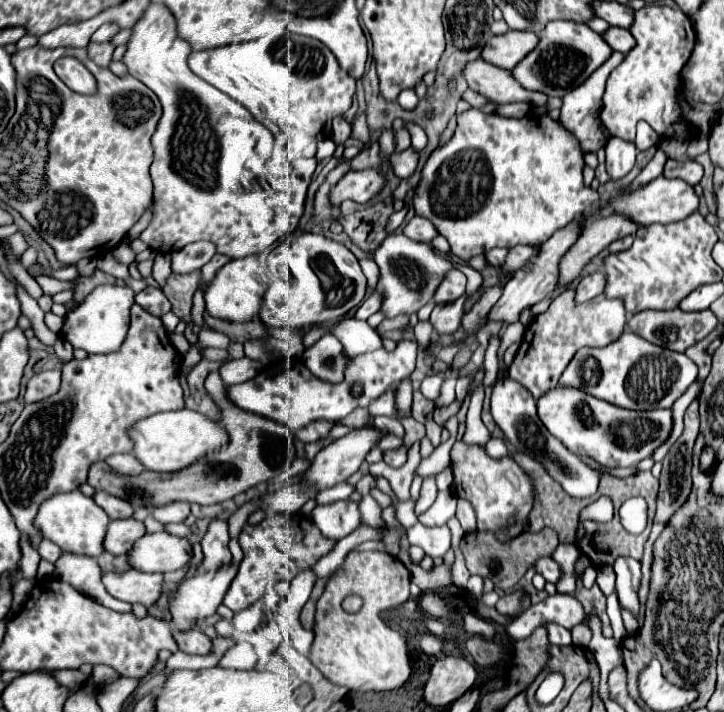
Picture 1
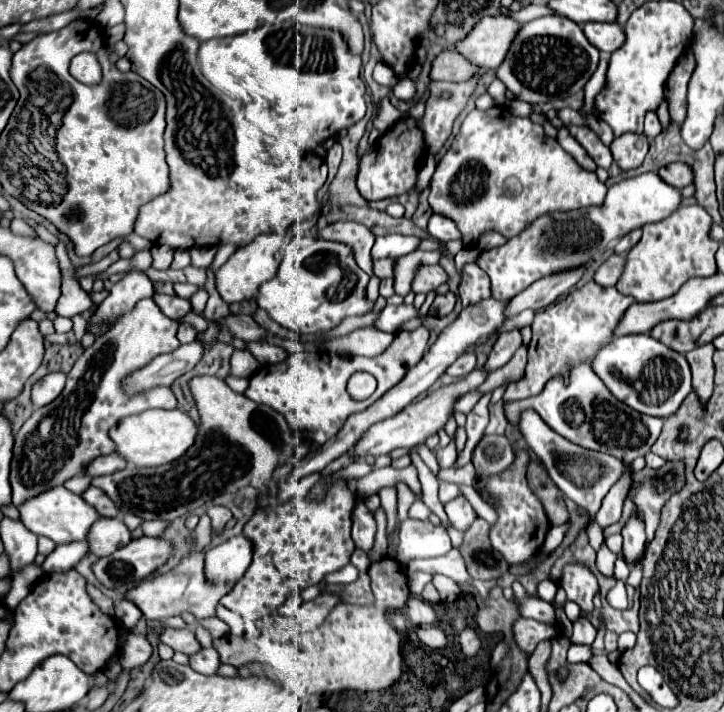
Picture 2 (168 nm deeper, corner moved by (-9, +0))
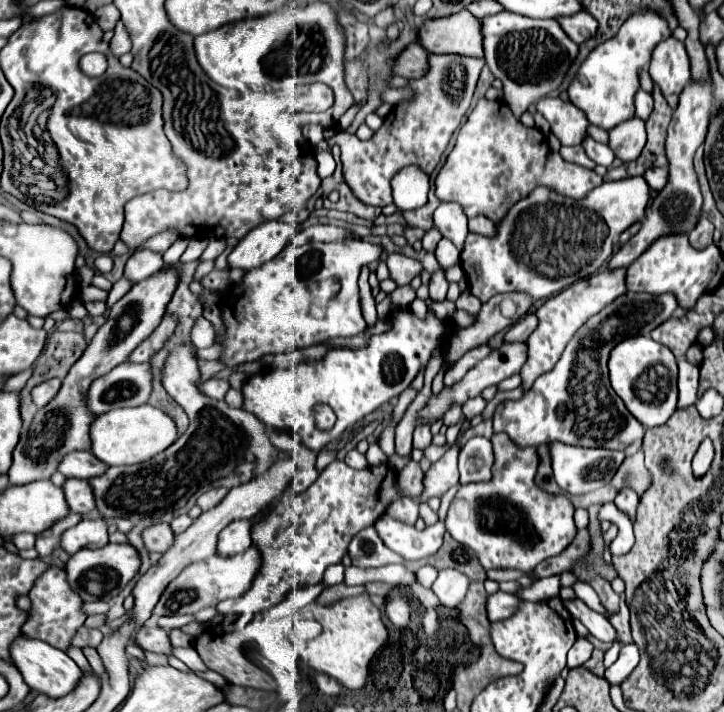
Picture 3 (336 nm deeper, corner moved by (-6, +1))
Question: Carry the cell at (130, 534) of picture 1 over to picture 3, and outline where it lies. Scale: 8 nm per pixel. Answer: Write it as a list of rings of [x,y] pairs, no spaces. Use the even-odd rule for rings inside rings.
[[[84,517],[78,525],[70,527],[62,537],[62,549],[70,555],[80,549],[100,549],[108,543],[108,523],[102,517]]]

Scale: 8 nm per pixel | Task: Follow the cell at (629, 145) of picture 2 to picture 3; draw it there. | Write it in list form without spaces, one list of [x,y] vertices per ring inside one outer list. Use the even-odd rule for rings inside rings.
[[[634,117],[630,121],[624,121],[622,125],[616,125],[614,129],[610,129],[610,143],[608,145],[622,163],[634,161],[646,145],[644,121]]]

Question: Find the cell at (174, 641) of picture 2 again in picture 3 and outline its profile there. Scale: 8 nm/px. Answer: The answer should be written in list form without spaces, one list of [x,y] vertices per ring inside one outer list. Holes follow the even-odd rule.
[[[142,625],[140,631],[136,633],[136,643],[152,653],[164,653],[164,655],[172,655],[172,643],[168,637],[168,631],[164,631],[162,627],[148,627]]]

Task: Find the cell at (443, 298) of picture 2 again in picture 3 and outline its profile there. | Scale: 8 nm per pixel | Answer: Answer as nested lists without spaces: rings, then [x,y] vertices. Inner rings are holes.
[[[438,271],[430,279],[430,299],[432,301],[446,301],[448,281],[444,279],[444,271]]]

